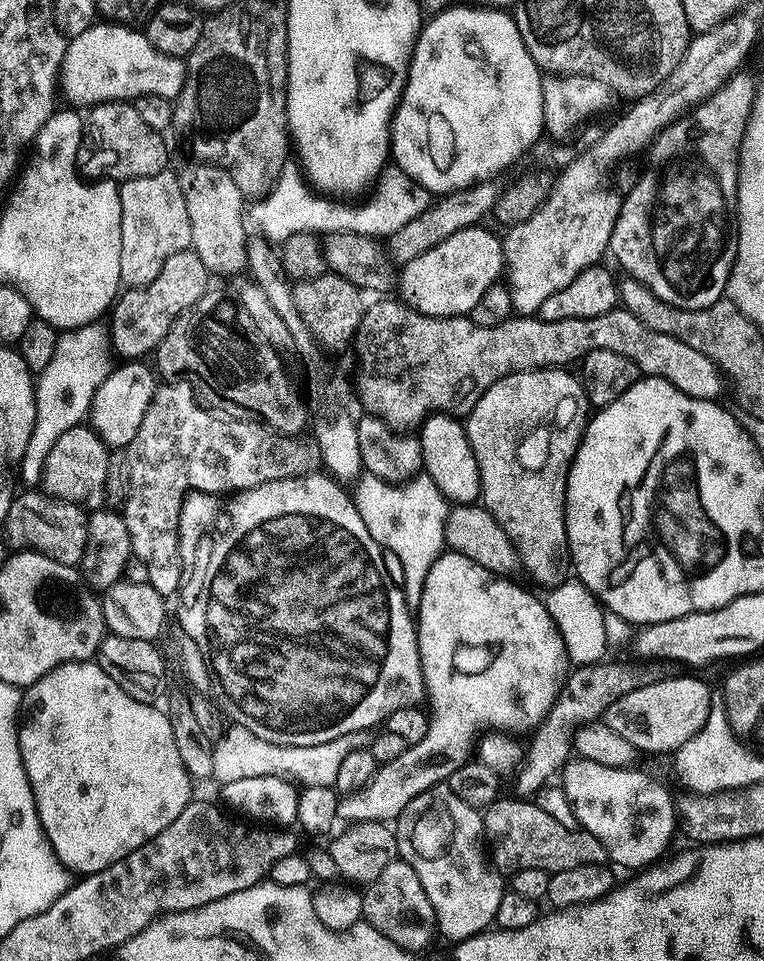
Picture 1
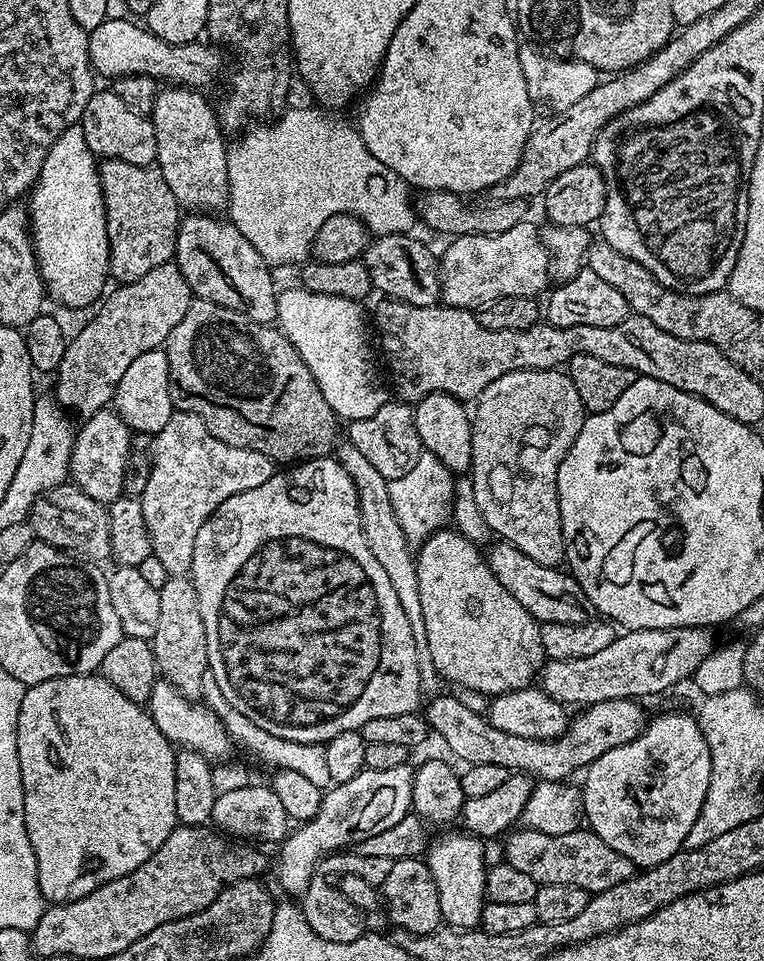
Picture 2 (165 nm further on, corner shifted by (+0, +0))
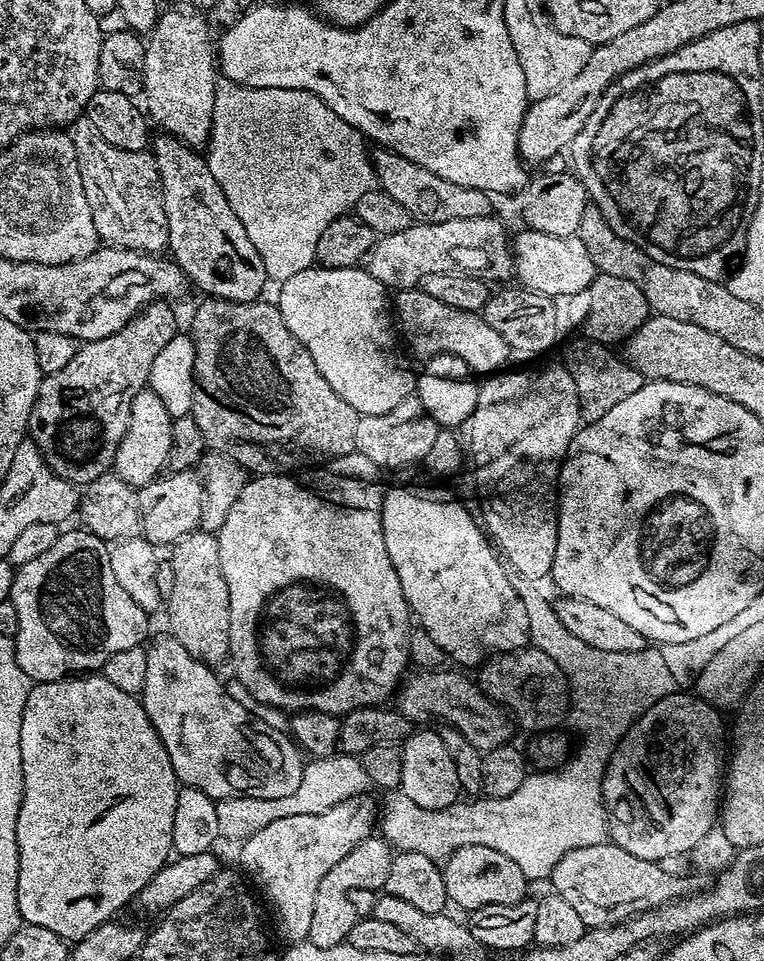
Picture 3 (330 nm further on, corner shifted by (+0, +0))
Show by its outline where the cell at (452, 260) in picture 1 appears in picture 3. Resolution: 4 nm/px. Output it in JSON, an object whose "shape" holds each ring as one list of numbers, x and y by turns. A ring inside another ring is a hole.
{"shape":[[520,230,511,241,510,251,515,283,527,292,537,292,553,298,567,298,578,294,578,290,586,290,586,286,590,286,590,282,598,275,579,235,550,236,531,230]]}

